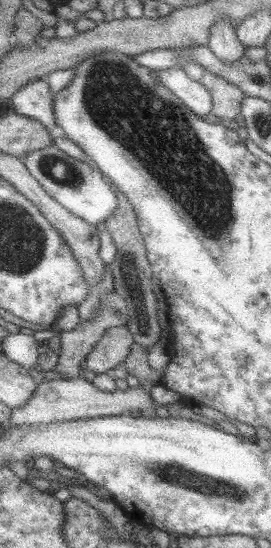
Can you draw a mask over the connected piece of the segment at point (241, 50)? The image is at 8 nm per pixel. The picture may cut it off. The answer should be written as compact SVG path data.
M220 20L212 26L208 45L225 62L237 62L246 55L246 48L236 32L237 27L230 20Z

